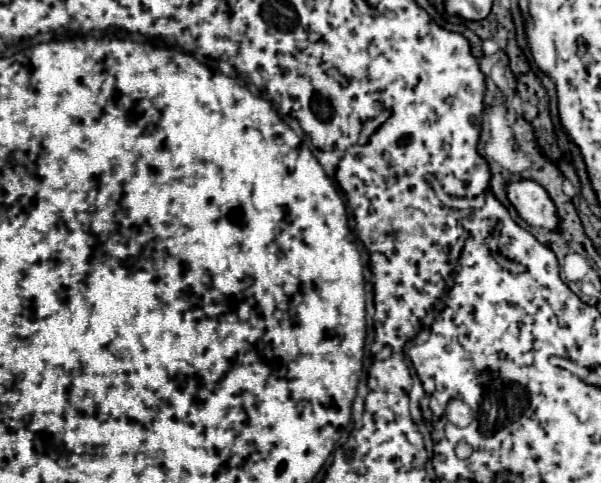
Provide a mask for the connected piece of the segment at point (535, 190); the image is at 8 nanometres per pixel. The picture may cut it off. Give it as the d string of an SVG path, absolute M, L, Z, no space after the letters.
M516 180L508 184L508 200L518 210L520 218L536 228L556 230L560 224L558 210L548 192L532 180Z

